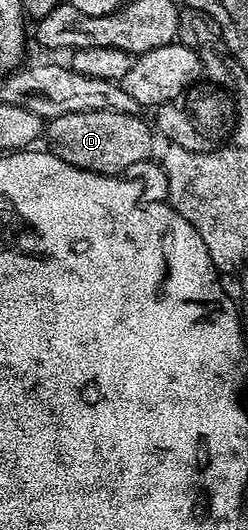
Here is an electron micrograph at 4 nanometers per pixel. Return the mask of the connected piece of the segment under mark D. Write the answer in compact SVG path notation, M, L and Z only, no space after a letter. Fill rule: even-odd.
M75 113L55 117L48 122L48 148L59 159L92 173L121 175L132 165L141 165L153 153L155 129L140 121L140 116L127 113Z

